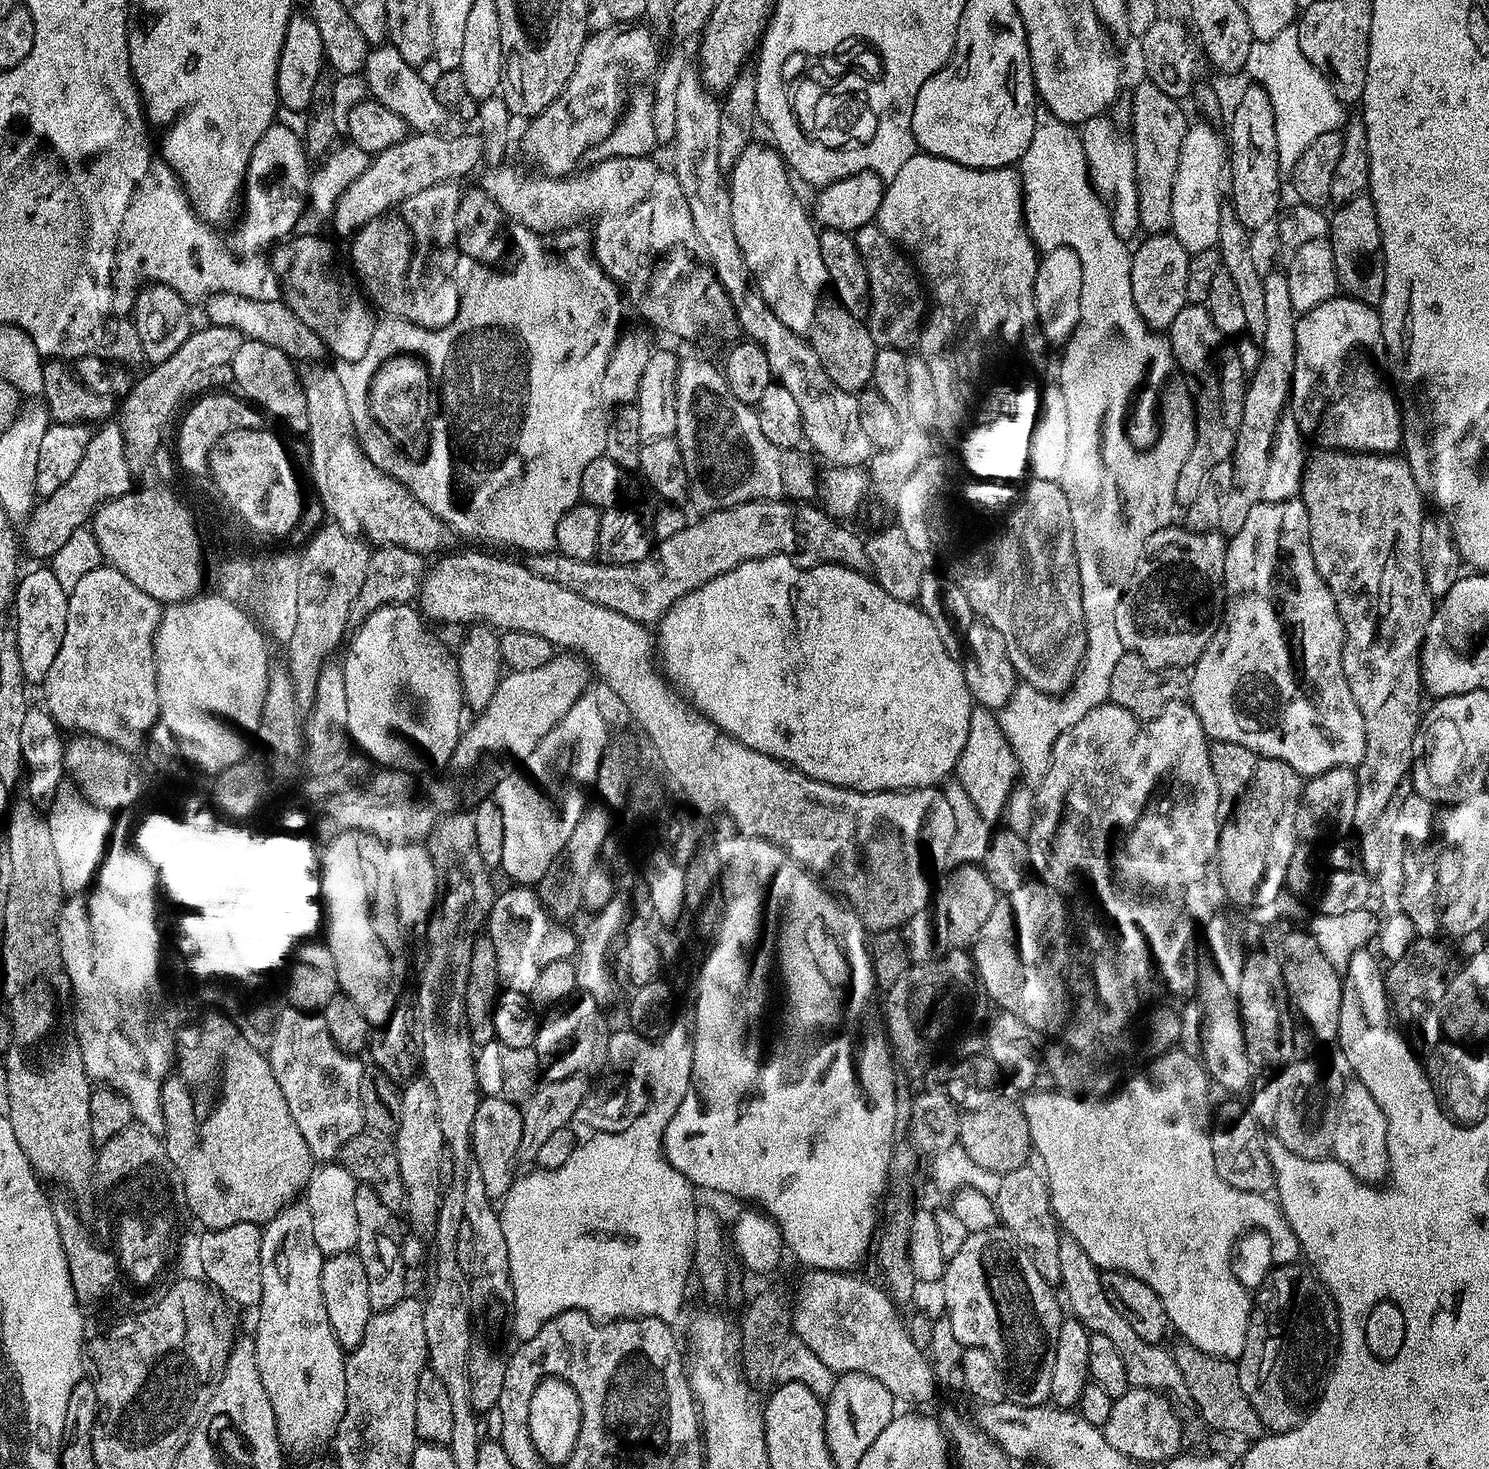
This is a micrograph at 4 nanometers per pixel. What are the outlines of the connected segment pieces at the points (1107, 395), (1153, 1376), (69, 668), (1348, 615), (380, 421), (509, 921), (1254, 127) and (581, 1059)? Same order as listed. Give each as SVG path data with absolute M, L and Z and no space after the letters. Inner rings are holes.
M1040 136L1040 144L1028 145L1032 148L1032 160L1020 157L1018 171L1025 193L1025 223L1033 243L1040 250L1072 248L1084 263L1084 309L1080 311L1080 321L1074 334L1062 345L1064 357L1060 360L1058 383L1062 394L1066 394L1070 446L1066 467L1062 469L1062 478L1058 483L1066 494L1066 502L1070 502L1088 649L1084 652L1078 679L1067 690L1065 698L1053 698L1036 688L1017 686L1007 704L998 712L1000 729L1014 750L1019 771L1039 782L1048 769L1058 734L1070 730L1070 726L1086 718L1090 710L1109 703L1110 678L1118 658L1122 658L1126 651L1122 638L1118 638L1118 626L1114 626L1114 610L1118 610L1124 588L1144 557L1144 543L1150 534L1173 523L1172 511L1178 508L1174 486L1190 449L1194 447L1196 410L1189 381L1176 366L1171 340L1167 335L1150 330L1142 314L1138 314L1138 306L1134 306L1134 294L1130 290L1132 252L1124 245L1127 244L1125 237L1117 235L1114 230L1109 205L1092 187L1090 175L1086 177L1086 184L1072 184L1072 152L1084 152L1082 142L1048 144L1048 136ZM1048 160L1056 160L1056 168L1048 168Z
M1067 1234L1061 1235L1058 1242L1058 1270L1060 1271L1059 1287L1064 1287L1063 1299L1075 1319L1081 1320L1089 1333L1097 1332L1106 1338L1122 1354L1122 1366L1126 1366L1126 1378L1133 1388L1154 1388L1157 1390L1169 1390L1168 1388L1180 1388L1183 1376L1176 1365L1176 1357L1171 1351L1167 1352L1160 1344L1151 1344L1130 1327L1130 1322L1110 1306L1110 1298L1106 1298L1106 1290L1100 1281L1101 1269L1086 1255L1086 1250L1074 1242L1074 1238Z
M101 566L90 570L90 574L79 580L78 586L68 593L66 634L62 636L62 647L42 685L43 707L47 708L61 729L73 728L73 733L96 736L129 754L135 753L135 748L145 747L149 730L160 720L156 635L161 615L160 601L150 598L146 590L138 590L138 586L134 586L134 582L130 582L130 578L123 576L116 568Z
M1317 447L1307 453L1304 462L1304 473L1300 475L1298 499L1306 506L1306 515L1310 518L1310 554L1314 554L1314 566L1318 566L1318 574L1326 582L1330 594L1336 603L1340 621L1344 627L1344 645L1342 646L1342 670L1346 674L1346 682L1350 686L1350 694L1354 694L1354 702L1362 714L1362 722L1366 730L1366 750L1362 762L1354 769L1358 786L1358 806L1354 810L1354 837L1360 843L1358 855L1360 865L1369 874L1379 874L1382 861L1386 859L1386 846L1390 846L1390 830L1396 821L1402 802L1410 795L1412 786L1412 747L1416 731L1420 725L1422 707L1422 681L1420 679L1420 649L1424 647L1426 630L1430 626L1430 618L1434 611L1434 597L1428 593L1426 578L1422 570L1422 522L1426 518L1426 501L1418 490L1418 482L1414 482L1414 474L1407 460L1400 454L1382 452L1342 452L1338 448Z
M407 354L392 356L378 366L368 390L368 405L376 425L392 439L393 444L412 458L425 451L430 435L430 397L434 389L424 361Z
M508 886L508 888L499 893L496 901L492 904L492 909L488 915L486 925L486 935L492 940L494 951L497 954L498 974L500 983L507 991L522 992L527 994L534 990L534 982L538 979L538 973L546 967L549 962L558 962L559 960L571 960L578 951L578 936L571 932L571 927L557 922L548 915L544 905L540 903L539 895L528 886Z
M1251 86L1240 96L1232 112L1232 140L1230 136L1230 203L1238 214L1238 222L1250 230L1264 228L1277 219L1280 208L1280 179L1276 119L1266 90Z
M580 994L567 1006L552 1014L557 1016L550 1017L548 1021L545 1019L541 1023L534 1047L544 1080L561 1080L591 1073L591 1068L600 1059L603 1061L607 1057L610 1028L604 1025L604 1016L600 1013L600 1008L602 1008L601 1001L587 994Z

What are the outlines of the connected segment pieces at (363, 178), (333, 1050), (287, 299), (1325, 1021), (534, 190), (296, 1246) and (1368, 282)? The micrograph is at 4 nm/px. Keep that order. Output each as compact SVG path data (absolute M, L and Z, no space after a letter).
M438 132L409 134L402 142L375 153L369 159L366 170L362 170L362 174L358 174L358 178L346 186L332 211L330 228L340 236L351 237L369 220L383 217L391 209L388 208L391 204L392 207L398 206L406 198L422 190L430 190L430 186L459 181L459 176L474 171L476 163L481 163L481 160L482 140L479 135L443 135Z
M291 1006L281 1007L276 1017L272 1045L266 1055L270 1062L270 1070L274 1070L274 1079L290 1106L290 1114L298 1125L302 1138L306 1138L306 1146L310 1146L313 1161L331 1161L344 1143L365 1131L360 1101L365 1061L359 1055L349 1054L340 1049L334 1038L330 1038L330 1030L326 1030L323 1015L302 1012Z
M300 234L295 238L288 269L282 272L284 303L318 334L325 349L331 354L333 352L337 361L362 358L362 354L366 354L366 346L370 346L370 334L374 334L377 321L377 317L372 316L373 309L365 293L351 279L348 281L340 276L336 269L335 250L326 241L319 240L319 235Z
M1293 930L1284 941L1284 981L1288 987L1291 1007L1308 1023L1308 1028L1320 1040L1335 1041L1340 1035L1340 1007L1342 1006L1342 976L1326 960L1318 942L1304 930Z
M609 155L607 159L594 165L585 176L569 174L563 178L543 174L523 176L516 168L492 166L487 169L489 172L482 180L482 187L490 198L494 198L494 202L498 202L505 217L512 219L513 216L526 227L536 230L558 228L564 220L574 219L579 212L596 212L596 261L604 273L623 289L627 303L640 311L642 319L684 340L696 340L699 336L728 336L732 331L735 333L738 328L736 315L722 282L716 277L710 263L696 257L698 241L694 218L690 218L690 206L686 203L686 194L682 194L682 186L678 186L675 171L667 167L664 169L648 156Z
M293 1202L270 1223L263 1225L262 1298L258 1305L260 1321L254 1331L258 1374L262 1374L262 1386L266 1386L270 1406L274 1406L276 1428L282 1434L300 1432L296 1440L308 1448L323 1440L331 1441L346 1410L346 1352L332 1333L326 1302L322 1300L322 1266L325 1259L324 1253L318 1250L318 1242L314 1242L314 1222L310 1222L307 1203Z
M1361 194L1335 209L1336 213L1330 216L1330 239L1334 250L1334 266L1339 287L1354 300L1361 300L1363 304L1378 306L1382 302L1384 293L1384 251L1382 238L1378 226L1378 214L1371 195Z

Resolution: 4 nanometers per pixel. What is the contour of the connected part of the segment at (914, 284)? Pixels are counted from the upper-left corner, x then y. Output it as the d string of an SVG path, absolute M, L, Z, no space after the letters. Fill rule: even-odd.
M875 222L862 226L854 233L854 239L870 278L872 308L866 317L870 338L877 348L893 348L903 353L915 349L919 345L920 330L926 319L926 300L920 297L922 280L913 261Z

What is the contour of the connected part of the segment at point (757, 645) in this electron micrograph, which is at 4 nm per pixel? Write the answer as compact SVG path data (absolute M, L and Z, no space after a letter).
M788 556L747 560L674 602L658 622L659 628L658 660L664 663L663 675L689 696L687 699L696 712L711 720L726 735L742 742L742 746L758 750L758 754L780 760L789 768L796 768L803 776L823 784L833 784L855 792L902 792L910 788L935 788L943 785L955 773L958 758L966 746L966 734L970 734L970 718L974 707L961 661L948 652L946 646L942 646L942 638L938 638L934 622L926 618L920 607L915 603L907 604L898 598L890 598L890 594L886 594L886 590L882 590L882 586L878 586L871 575L843 568L841 564L815 564L813 568L802 568Z

